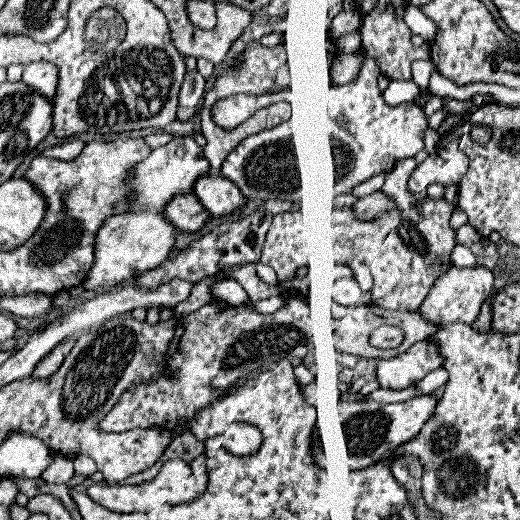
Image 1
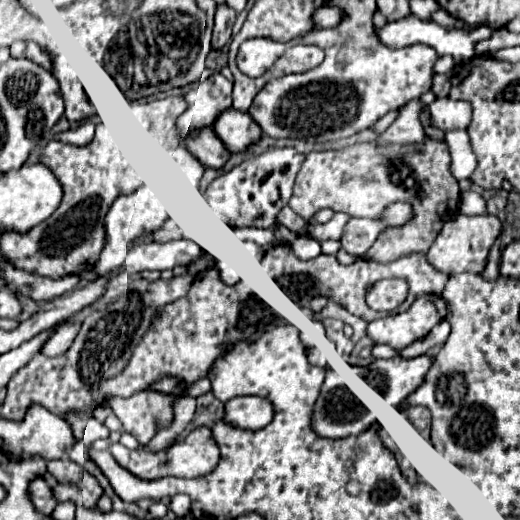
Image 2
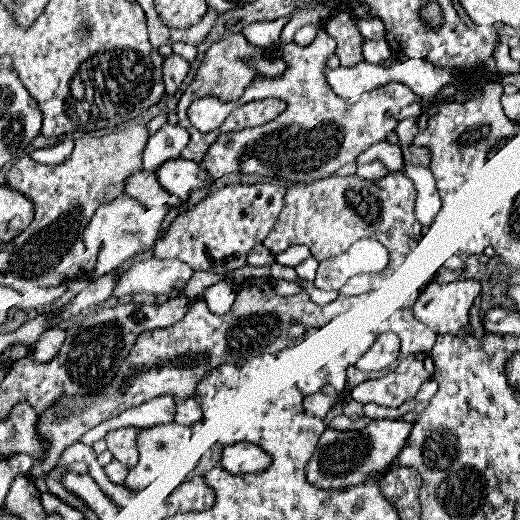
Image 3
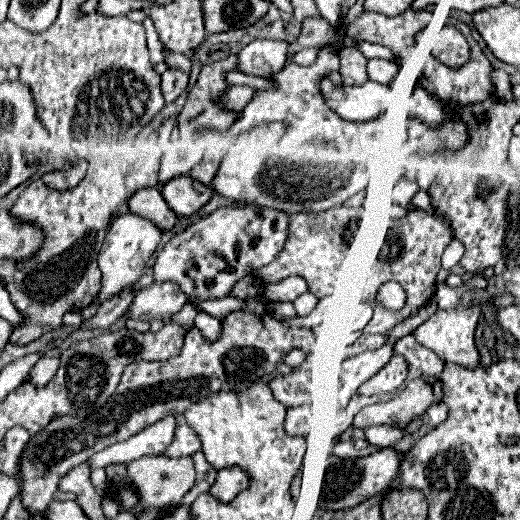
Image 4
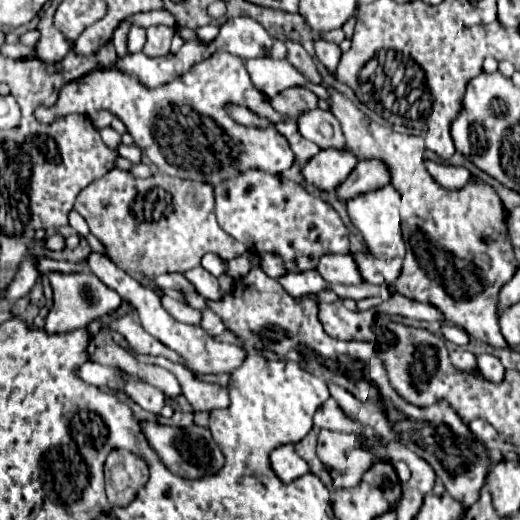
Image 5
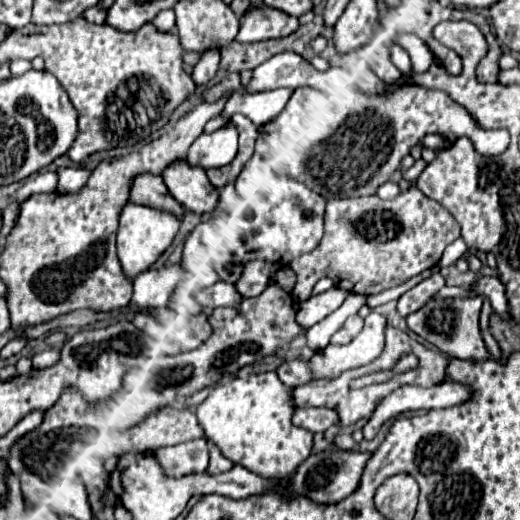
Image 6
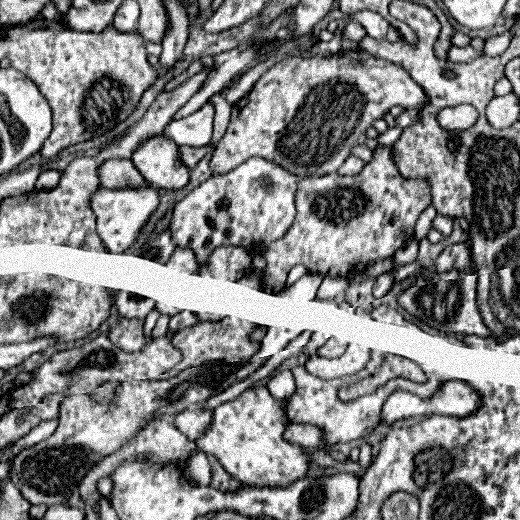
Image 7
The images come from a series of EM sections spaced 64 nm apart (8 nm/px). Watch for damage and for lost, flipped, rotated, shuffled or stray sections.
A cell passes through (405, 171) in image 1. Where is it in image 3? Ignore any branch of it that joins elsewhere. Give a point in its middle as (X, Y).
(373, 171)

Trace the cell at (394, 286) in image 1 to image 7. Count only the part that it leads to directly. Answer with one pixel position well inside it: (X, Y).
(340, 224)

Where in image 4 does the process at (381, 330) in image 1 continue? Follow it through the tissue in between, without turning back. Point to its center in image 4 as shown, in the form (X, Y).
(391, 377)

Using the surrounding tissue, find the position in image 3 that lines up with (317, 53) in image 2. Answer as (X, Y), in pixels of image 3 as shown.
(275, 103)

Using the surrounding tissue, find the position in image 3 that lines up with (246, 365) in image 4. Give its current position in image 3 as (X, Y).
(250, 334)

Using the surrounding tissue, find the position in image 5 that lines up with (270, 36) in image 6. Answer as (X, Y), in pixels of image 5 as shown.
(264, 8)

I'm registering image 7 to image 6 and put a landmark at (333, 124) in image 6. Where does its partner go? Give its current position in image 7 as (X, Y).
(298, 104)

